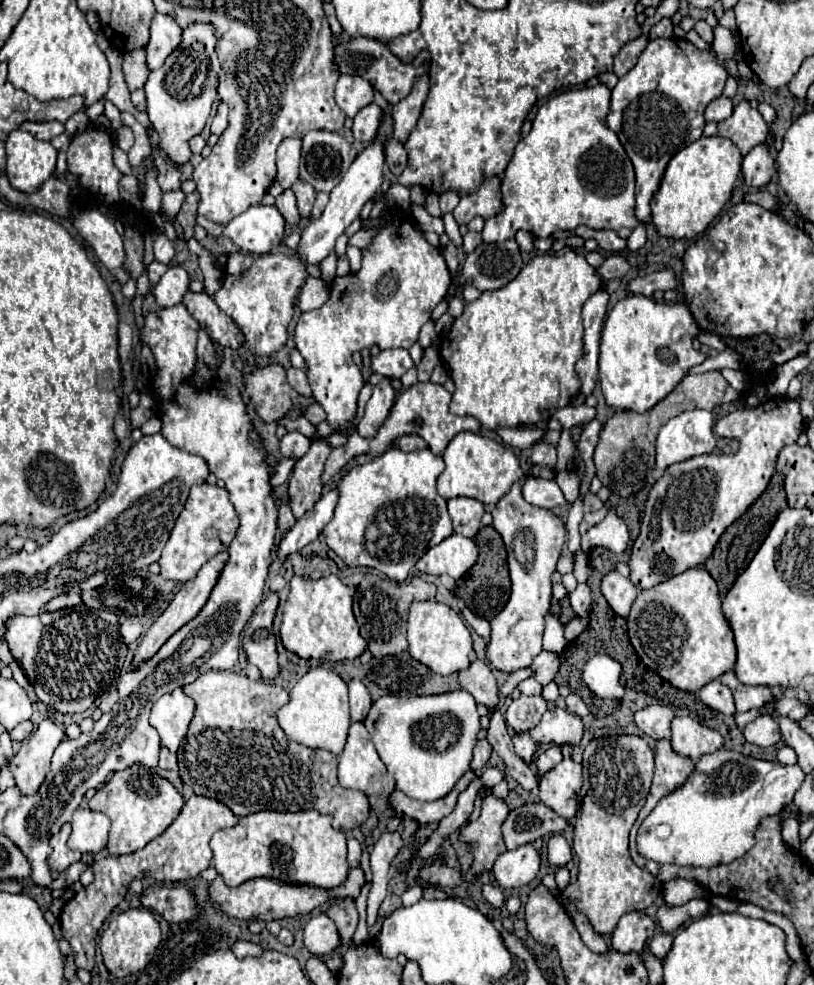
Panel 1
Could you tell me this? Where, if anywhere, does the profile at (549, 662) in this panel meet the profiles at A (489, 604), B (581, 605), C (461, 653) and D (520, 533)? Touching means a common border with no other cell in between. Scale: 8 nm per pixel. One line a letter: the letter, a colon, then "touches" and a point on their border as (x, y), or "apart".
A: apart
B: apart
C: apart
D: touches (534, 656)

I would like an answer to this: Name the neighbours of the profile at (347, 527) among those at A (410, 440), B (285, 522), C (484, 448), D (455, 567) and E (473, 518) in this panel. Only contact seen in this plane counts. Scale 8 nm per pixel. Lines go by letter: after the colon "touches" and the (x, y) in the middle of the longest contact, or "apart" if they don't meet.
A: touches (410, 451)
B: apart
C: touches (438, 478)
D: touches (431, 547)
E: touches (450, 517)

